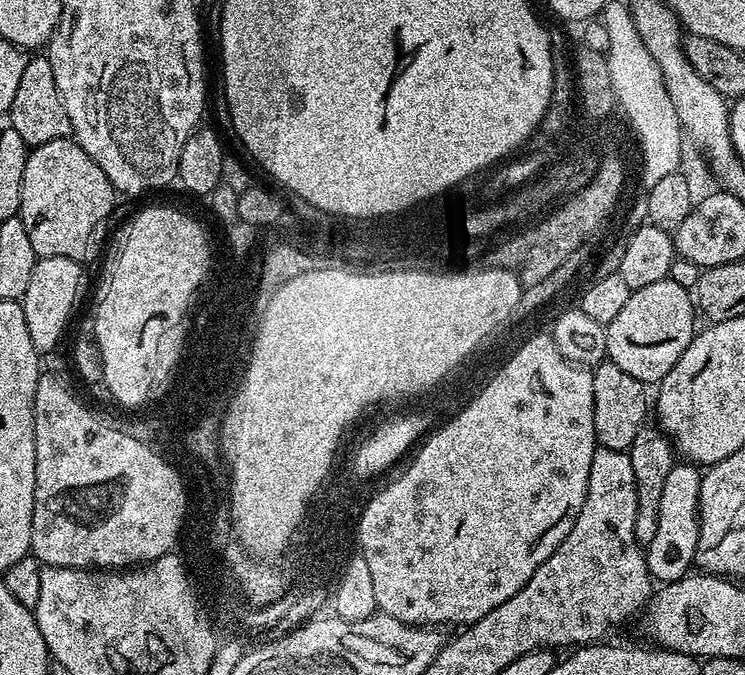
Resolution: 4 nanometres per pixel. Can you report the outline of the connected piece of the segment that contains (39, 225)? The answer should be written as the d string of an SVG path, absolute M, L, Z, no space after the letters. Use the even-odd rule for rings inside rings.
M75 139L46 142L31 149L26 158L26 174L22 174L19 217L37 257L83 261L92 231L112 212L112 196L114 189L102 174L102 166Z

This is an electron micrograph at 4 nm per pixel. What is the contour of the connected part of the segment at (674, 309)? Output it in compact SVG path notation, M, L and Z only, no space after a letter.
M672 279L653 282L651 286L642 286L630 294L630 302L614 317L614 322L606 326L606 346L608 347L607 359L613 360L626 374L638 378L645 386L655 385L663 380L666 374L682 358L682 350L690 346L694 333L697 331L697 313L694 311L694 296L689 289L678 286Z

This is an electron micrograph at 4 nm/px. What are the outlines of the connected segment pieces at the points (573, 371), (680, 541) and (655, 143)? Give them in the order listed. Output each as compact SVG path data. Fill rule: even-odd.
M551 335L532 336L517 351L511 353L511 364L504 372L500 374L500 378L488 388L487 392L480 396L480 400L469 408L468 412L460 416L455 424L448 425L444 432L436 436L428 448L423 447L423 451L416 456L411 457L408 469L401 474L397 480L389 482L388 486L381 490L372 501L365 507L363 506L360 513L362 522L362 533L364 540L365 552L368 555L368 565L370 565L370 579L374 581L374 598L376 599L376 607L379 611L384 612L390 618L398 618L398 622L406 622L407 624L419 624L421 626L445 626L444 624L460 624L456 626L467 626L478 622L478 618L486 618L486 614L490 614L490 610L498 610L498 606L502 606L502 602L506 602L510 598L514 598L514 594L518 594L518 590L522 590L522 586L526 586L526 582L530 582L530 578L534 574L534 570L538 570L538 566L542 566L542 562L546 562L546 558L550 558L550 554L554 554L554 550L558 550L558 546L566 538L566 534L570 534L570 530L574 526L574 522L578 518L578 514L582 510L582 502L586 502L586 490L588 489L588 479L590 478L590 464L594 462L594 454L598 445L596 443L596 431L594 430L594 378L591 371L583 364L574 364L560 353L556 341Z
M691 462L673 463L670 474L666 476L666 487L662 490L662 502L658 504L658 530L654 538L646 546L648 569L653 581L661 585L680 580L693 571L698 550L698 534L700 533L700 479L702 472Z
M620 4L605 7L602 13L604 20L604 36L608 39L606 55L610 66L610 82L614 82L620 92L620 103L626 110L625 121L631 127L640 129L643 137L644 151L647 157L642 168L651 180L666 178L666 174L677 171L680 165L680 136L682 129L680 119L674 110L674 102L670 102L670 94L666 94L666 86L662 74L658 70L658 62L650 58L650 50L638 38L638 30L634 26L634 18L627 7Z

